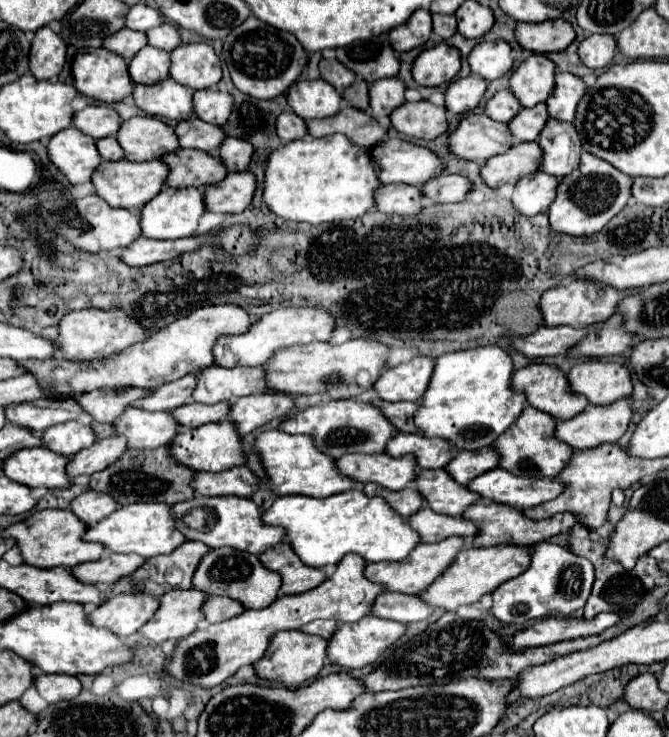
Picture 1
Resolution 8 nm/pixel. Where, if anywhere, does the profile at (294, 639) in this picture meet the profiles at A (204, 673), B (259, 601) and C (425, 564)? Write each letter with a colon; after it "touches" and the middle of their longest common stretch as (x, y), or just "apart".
A: touches (269, 641)
B: apart
C: apart

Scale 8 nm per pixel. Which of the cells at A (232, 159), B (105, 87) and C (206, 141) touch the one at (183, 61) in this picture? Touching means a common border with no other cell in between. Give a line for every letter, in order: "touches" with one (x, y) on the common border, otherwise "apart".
A: apart
B: apart
C: apart

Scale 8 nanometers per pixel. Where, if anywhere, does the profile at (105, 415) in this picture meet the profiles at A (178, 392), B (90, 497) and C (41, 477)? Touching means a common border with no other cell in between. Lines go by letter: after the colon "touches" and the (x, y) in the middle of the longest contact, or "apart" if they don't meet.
A: touches (139, 398)
B: apart
C: apart

